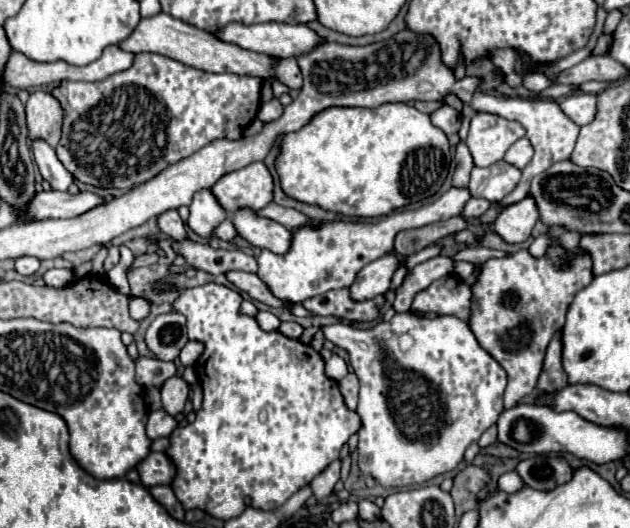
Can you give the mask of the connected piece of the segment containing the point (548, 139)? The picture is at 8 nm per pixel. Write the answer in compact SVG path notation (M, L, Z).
M475 91L473 99L471 99L471 109L473 111L493 113L493 115L499 115L499 117L505 117L505 119L511 119L511 121L519 121L523 125L523 129L525 129L525 137L531 141L531 145L535 149L533 159L523 169L519 185L507 197L503 197L497 203L501 209L511 205L511 203L521 201L527 195L531 179L541 173L541 165L545 165L545 163L551 165L555 161L569 159L569 155L571 155L573 147L575 147L577 135L579 135L579 127L561 111L557 101L551 101L551 99L521 99L521 97L503 97L503 95L499 97L499 95L489 95L489 93L483 93L483 91Z

